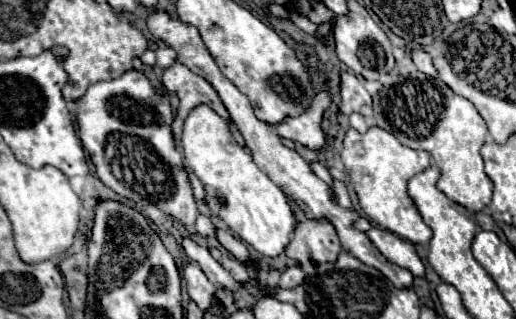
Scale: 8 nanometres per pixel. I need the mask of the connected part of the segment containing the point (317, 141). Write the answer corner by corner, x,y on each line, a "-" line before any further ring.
325,80
321,92
315,98
313,110
309,110
309,114
301,114
297,118
287,118
281,126
277,126
279,136
299,142
313,152
325,150
327,138
325,138
325,132
321,126
321,116
323,116
323,110
329,108
329,104
331,104
331,90
329,90
329,82

